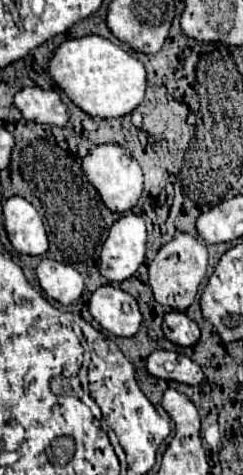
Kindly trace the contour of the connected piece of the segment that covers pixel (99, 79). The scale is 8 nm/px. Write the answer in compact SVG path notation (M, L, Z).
M95 34L61 42L49 60L49 76L75 106L89 116L99 118L119 118L131 114L141 104L147 88L147 72L143 64L121 46Z

